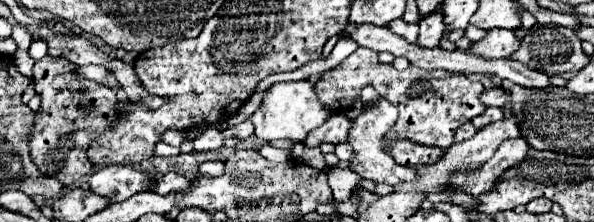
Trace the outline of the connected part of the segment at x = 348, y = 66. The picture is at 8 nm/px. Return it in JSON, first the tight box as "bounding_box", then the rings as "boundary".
{"bounding_box":[315,47,485,153],"boundary":[[[359,47],[357,53],[351,53],[343,63],[335,69],[323,71],[321,79],[315,83],[315,93],[319,103],[331,111],[347,113],[353,105],[353,99],[361,95],[365,85],[373,85],[383,99],[393,103],[399,109],[399,119],[391,127],[383,140],[383,150],[388,153],[389,145],[400,139],[411,139],[421,145],[437,145],[449,147],[453,143],[453,135],[459,125],[471,121],[475,115],[485,111],[479,95],[485,91],[481,83],[469,81],[469,77],[461,73],[445,73],[445,71],[429,71],[425,77],[417,67],[409,67],[405,71],[397,71],[391,63],[381,63],[377,59],[377,51]]]}

